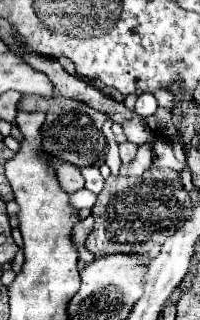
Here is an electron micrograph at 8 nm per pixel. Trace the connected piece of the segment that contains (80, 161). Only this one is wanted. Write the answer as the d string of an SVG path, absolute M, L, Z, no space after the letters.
M24 95L18 103L18 109L46 113L46 123L42 127L42 143L44 143L44 149L54 157L68 161L72 165L78 165L80 169L102 163L106 155L106 137L102 135L102 125L108 119L106 113L96 111L90 105L74 99L64 99L64 97L44 99L34 95Z

